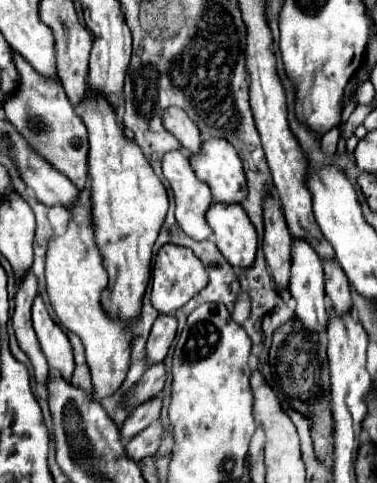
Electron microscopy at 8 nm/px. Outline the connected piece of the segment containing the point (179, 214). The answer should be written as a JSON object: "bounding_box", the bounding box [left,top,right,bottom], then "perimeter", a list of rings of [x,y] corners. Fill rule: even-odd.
{"bounding_box":[162,151,214,241],"perimeter":[[[170,151],[164,155],[162,159],[162,171],[164,171],[164,177],[166,181],[170,183],[172,191],[174,191],[174,201],[176,201],[176,223],[182,227],[182,231],[196,239],[196,241],[206,241],[210,239],[212,235],[212,229],[210,225],[206,223],[206,211],[210,209],[210,205],[214,203],[212,201],[212,191],[210,187],[200,181],[196,175],[194,175],[194,169],[190,165],[190,159],[182,153],[182,151]]]}

